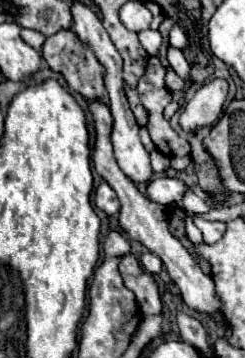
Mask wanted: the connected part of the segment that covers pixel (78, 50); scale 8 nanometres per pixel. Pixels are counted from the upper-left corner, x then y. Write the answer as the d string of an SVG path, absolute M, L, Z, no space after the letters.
M59 31L51 37L47 37L41 53L43 53L43 59L47 61L47 65L55 73L63 75L63 79L67 81L71 91L81 93L89 101L95 99L95 97L101 97L107 103L107 91L105 91L105 85L103 85L103 67L99 65L95 55L77 39L77 35L73 31Z

